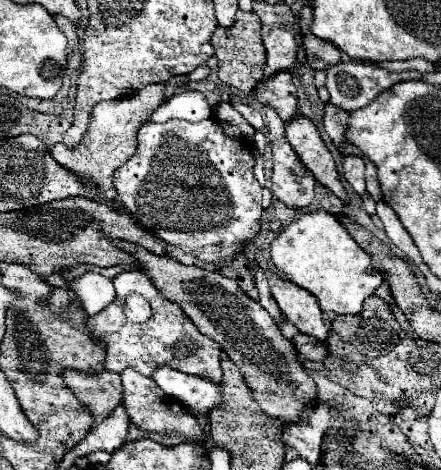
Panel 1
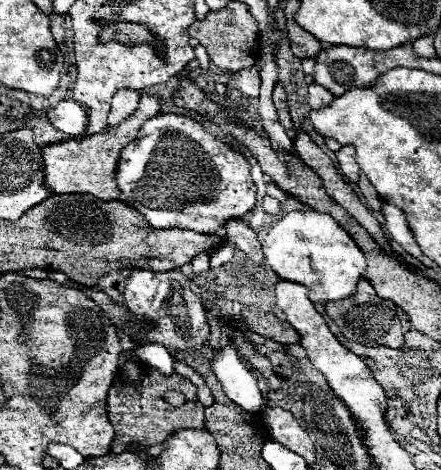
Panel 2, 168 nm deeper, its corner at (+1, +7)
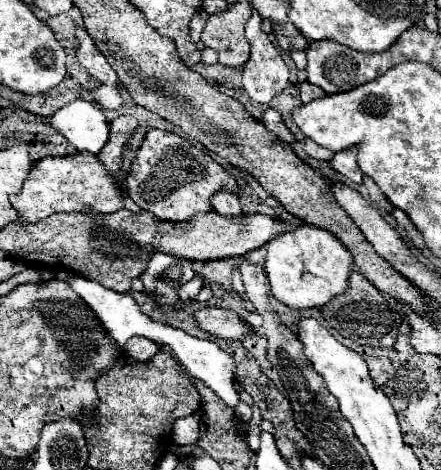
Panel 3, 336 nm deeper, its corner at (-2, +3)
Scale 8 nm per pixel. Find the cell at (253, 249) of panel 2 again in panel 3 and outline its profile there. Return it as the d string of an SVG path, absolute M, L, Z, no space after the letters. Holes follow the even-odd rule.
M216 193L212 197L212 207L216 213L220 213L222 217L228 217L228 219L234 219L234 217L242 217L242 207L240 207L240 201L236 195L232 193Z

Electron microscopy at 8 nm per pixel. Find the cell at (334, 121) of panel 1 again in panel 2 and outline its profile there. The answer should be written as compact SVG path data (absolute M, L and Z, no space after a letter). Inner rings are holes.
M317 83L309 85L309 107L311 109L321 109L321 107L329 105L331 101L333 101L333 95L325 87L321 87Z

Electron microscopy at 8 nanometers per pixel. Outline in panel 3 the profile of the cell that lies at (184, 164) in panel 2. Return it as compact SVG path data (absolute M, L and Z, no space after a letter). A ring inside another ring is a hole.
M150 129L146 133L126 181L126 193L140 209L154 213L160 221L176 223L188 221L188 217L194 217L196 213L214 211L210 199L218 191L242 195L238 179L218 161L214 161L206 151L198 149L176 133L160 129Z

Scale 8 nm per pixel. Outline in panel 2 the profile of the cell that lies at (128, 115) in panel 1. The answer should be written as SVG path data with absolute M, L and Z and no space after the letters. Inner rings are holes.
M143 95L139 101L137 111L127 117L117 129L107 129L105 133L87 135L79 139L61 141L55 145L43 147L43 163L45 163L45 185L53 195L67 195L67 193L87 193L101 201L113 201L121 197L121 191L115 181L117 161L125 145L129 145L135 137L143 121L155 117L159 113L159 99L155 95Z

